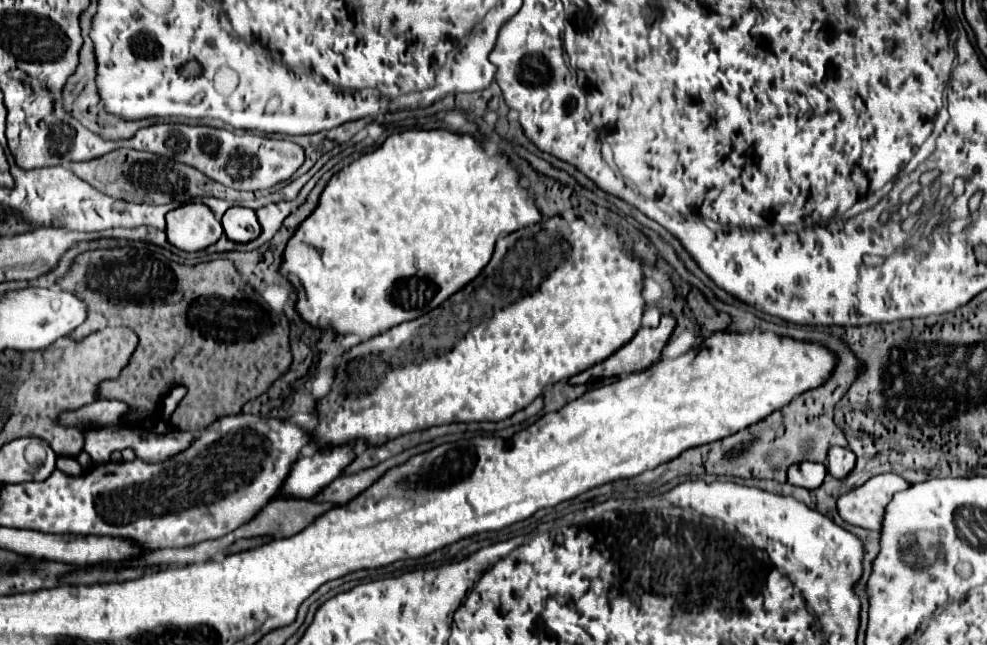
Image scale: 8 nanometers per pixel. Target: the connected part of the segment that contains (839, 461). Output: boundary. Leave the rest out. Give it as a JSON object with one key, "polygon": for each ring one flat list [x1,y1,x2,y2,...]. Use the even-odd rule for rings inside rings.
{"polygon":[[831,448,829,450,829,474,833,478,845,478,855,466,855,454,849,450,849,448]]}

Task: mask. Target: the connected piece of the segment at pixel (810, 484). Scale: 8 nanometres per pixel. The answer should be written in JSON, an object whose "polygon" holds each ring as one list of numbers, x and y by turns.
{"polygon":[[799,462,791,464,787,470,787,482,793,486,801,486,807,490,815,490,823,484,827,470,823,464,817,462]]}

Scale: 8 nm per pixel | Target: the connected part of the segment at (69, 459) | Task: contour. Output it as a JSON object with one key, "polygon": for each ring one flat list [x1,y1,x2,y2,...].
{"polygon":[[59,456,57,458,57,468,67,472,67,474,81,474,83,468,79,466,79,462,73,456]]}

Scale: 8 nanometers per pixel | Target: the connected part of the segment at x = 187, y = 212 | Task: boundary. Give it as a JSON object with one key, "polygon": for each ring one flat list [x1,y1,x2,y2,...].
{"polygon":[[189,202,167,212,167,238,179,250,203,250,221,236,223,226,205,204]]}

